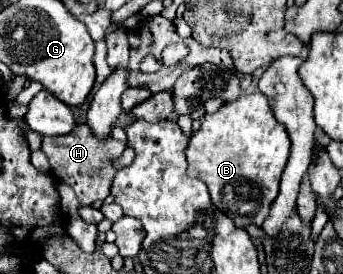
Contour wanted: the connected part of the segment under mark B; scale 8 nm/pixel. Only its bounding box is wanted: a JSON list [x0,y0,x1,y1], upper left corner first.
[185,91,289,227]

